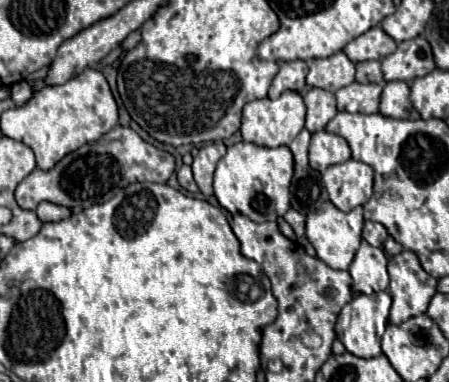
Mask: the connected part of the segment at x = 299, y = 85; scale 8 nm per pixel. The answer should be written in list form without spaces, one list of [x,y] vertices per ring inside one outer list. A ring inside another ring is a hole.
[[[292,60],[292,62],[282,62],[280,64],[280,72],[276,74],[276,78],[272,80],[270,98],[280,96],[286,90],[302,90],[306,84],[306,74],[308,74],[308,64],[304,60]]]

